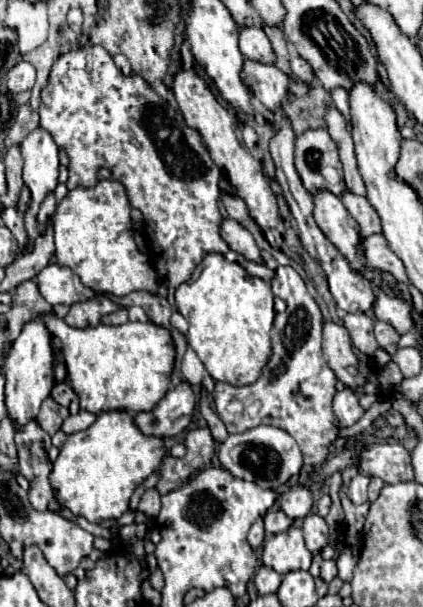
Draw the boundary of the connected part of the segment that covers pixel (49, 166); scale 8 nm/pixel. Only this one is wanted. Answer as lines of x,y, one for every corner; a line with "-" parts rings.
41,126
31,130
27,138
21,142
21,154
25,160
23,166
23,182
31,190
31,206
25,212
25,228
27,228
27,246
25,252
31,252
35,246
35,232
37,232
37,210
47,192
55,190
57,186
57,144
47,130

